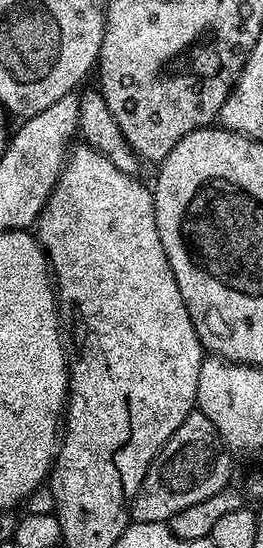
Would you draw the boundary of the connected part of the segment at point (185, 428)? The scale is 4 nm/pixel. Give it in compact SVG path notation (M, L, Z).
M197 410L191 412L188 418L172 434L172 438L164 447L158 451L158 456L150 464L150 469L144 474L144 482L140 490L135 494L134 499L129 501L130 519L134 522L156 522L157 524L167 523L180 510L188 510L188 506L195 502L204 502L212 494L216 494L220 489L227 487L230 480L230 456L231 449L227 448L222 441L222 436L212 426L212 422Z

